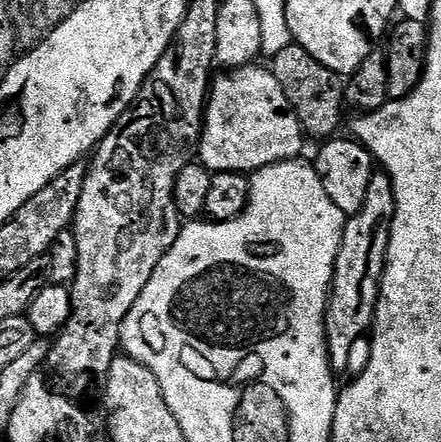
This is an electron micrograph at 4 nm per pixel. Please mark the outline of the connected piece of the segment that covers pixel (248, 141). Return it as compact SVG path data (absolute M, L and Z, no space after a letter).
M250 64L218 73L212 79L205 104L205 121L201 127L199 161L202 166L214 172L256 172L276 162L300 159L305 142L307 143L307 135L302 130L287 96L283 96L283 88L279 88L279 80L275 80L272 69L265 67L264 70L261 64Z

